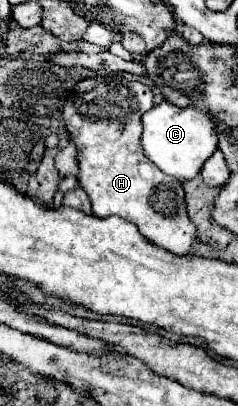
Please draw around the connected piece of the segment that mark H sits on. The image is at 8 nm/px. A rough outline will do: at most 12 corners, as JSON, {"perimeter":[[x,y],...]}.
{"perimeter":[[79,81],[63,107],[95,217],[175,255],[199,243],[183,185],[141,149],[153,91]]}

